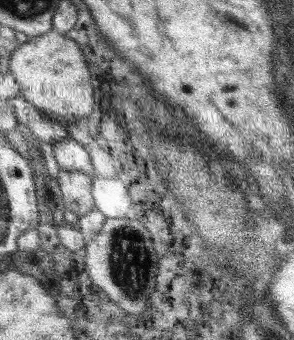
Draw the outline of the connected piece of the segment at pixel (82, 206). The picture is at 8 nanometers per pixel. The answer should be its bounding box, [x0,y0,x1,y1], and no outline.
[56,169,95,217]

